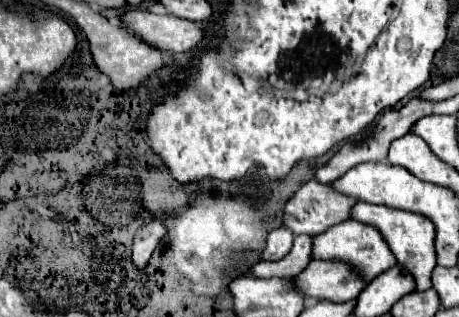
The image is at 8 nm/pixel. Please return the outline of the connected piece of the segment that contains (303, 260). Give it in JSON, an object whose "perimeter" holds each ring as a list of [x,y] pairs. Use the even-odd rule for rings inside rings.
{"perimeter":[[[300,235],[294,239],[292,251],[280,259],[280,261],[256,261],[250,265],[248,275],[256,275],[258,279],[268,279],[268,277],[294,277],[298,271],[302,271],[310,263],[310,243],[312,237]]]}

